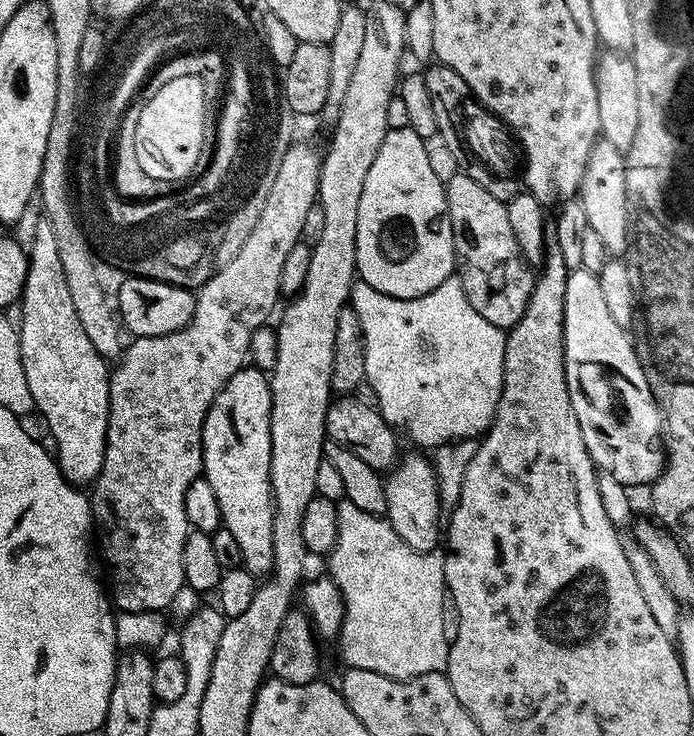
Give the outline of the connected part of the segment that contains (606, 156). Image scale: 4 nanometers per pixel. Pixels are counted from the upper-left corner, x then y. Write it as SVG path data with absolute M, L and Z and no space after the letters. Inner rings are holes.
M603 139L593 144L578 193L580 205L586 210L590 231L602 238L605 249L616 258L623 257L623 252L630 248L630 201L624 157L625 153L614 150L614 146Z

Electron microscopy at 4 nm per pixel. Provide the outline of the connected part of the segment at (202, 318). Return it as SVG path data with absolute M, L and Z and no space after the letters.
M293 143L286 150L286 154L276 164L277 174L275 175L274 186L267 195L266 204L262 209L261 218L258 224L250 233L250 238L239 251L238 256L232 262L219 266L213 271L212 277L201 285L195 293L196 313L193 314L191 322L182 330L162 334L161 336L137 336L123 349L119 357L120 365L111 369L108 378L108 433L106 434L106 446L104 447L104 461L102 470L96 475L96 479L90 488L90 503L92 505L92 518L94 521L94 532L98 537L98 548L104 551L104 560L112 567L112 588L110 584L110 599L120 612L164 612L171 609L172 599L178 594L180 588L185 587L184 567L182 566L182 550L189 534L188 519L184 509L186 498L186 486L198 479L198 470L204 467L204 419L214 402L214 398L226 386L228 379L245 367L250 356L252 347L252 335L254 330L265 327L269 323L268 315L276 308L276 300L281 299L280 279L282 278L282 262L286 262L290 250L294 250L296 244L302 240L302 226L306 226L306 214L310 206L318 202L318 189L320 187L320 162L322 159L321 149L316 149L312 144Z

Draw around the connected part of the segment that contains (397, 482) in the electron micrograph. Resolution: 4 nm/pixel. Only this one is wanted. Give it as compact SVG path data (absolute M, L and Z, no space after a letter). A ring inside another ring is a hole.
M427 455L408 456L399 461L396 467L387 473L384 481L386 490L386 519L392 523L398 538L406 542L406 546L414 546L419 552L437 551L442 540L442 505L440 491L436 481L436 472Z

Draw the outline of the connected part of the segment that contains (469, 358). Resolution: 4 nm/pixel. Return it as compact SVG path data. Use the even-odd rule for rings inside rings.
M459 275L448 276L442 286L434 286L430 294L418 298L394 298L374 290L374 286L356 282L352 285L350 306L358 314L358 322L362 322L366 350L364 379L367 387L372 387L376 395L374 403L387 424L401 433L404 431L420 450L435 450L457 440L483 437L494 422L502 398L506 332L494 326L494 322L486 322L486 318L470 306Z

